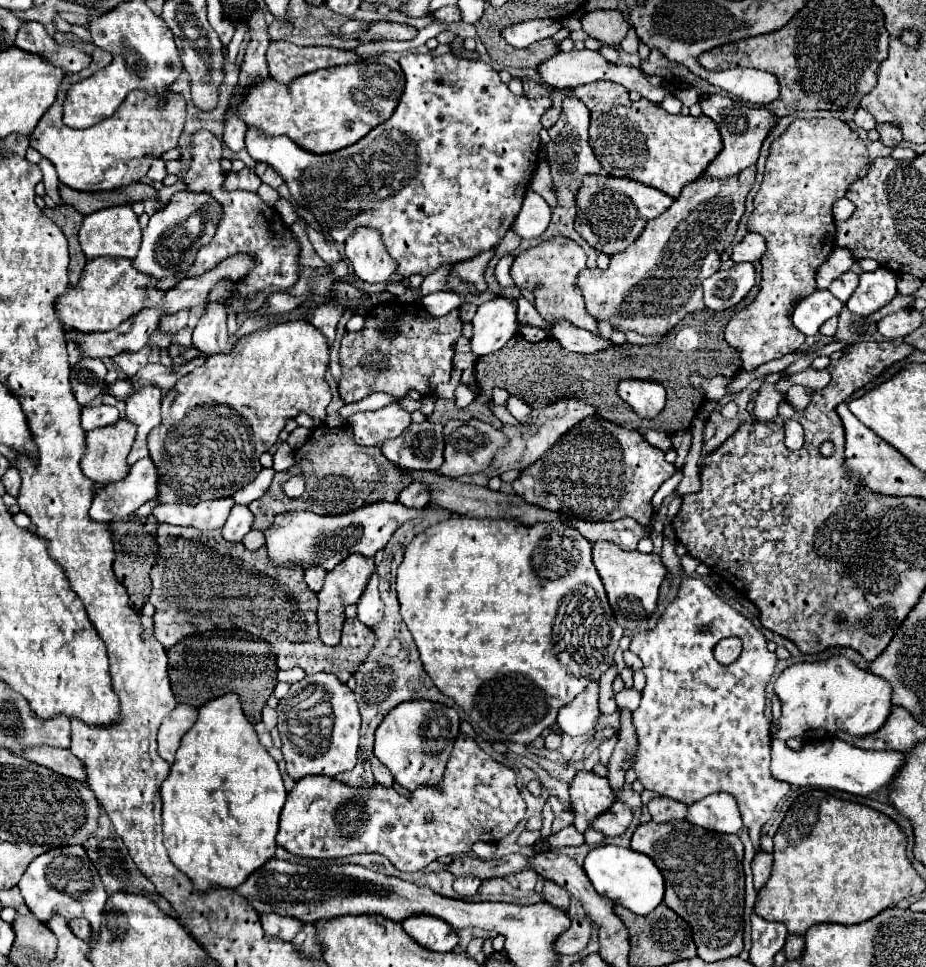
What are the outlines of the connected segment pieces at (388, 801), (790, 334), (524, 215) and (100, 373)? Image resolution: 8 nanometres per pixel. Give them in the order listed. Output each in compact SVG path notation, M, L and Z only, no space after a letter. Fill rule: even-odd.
M460 732L440 790L422 788L404 796L380 784L354 790L334 778L302 778L288 792L276 842L296 856L310 858L374 852L386 856L402 872L418 872L442 856L470 852L478 840L500 842L524 820L524 814L526 802L516 788L514 770L490 758L470 736ZM426 812L434 814L434 822L424 820Z
M796 118L788 126L788 130L778 140L774 140L770 148L764 180L758 194L754 196L754 210L748 218L748 232L756 232L766 240L766 252L762 256L762 288L756 300L742 312L732 316L726 326L726 340L730 346L740 350L742 370L746 372L752 372L760 364L782 358L790 352L796 352L806 340L806 336L794 328L790 320L790 308L794 298L804 298L812 290L816 290L816 284L812 284L812 274L834 250L836 228L832 206L846 194L848 186L854 182L854 134L856 132L850 130L846 122L834 118Z
M528 190L524 196L522 210L512 224L512 230L520 238L538 238L548 228L548 224L550 224L550 206L540 194Z
M84 358L72 368L70 384L80 406L86 406L90 400L104 392L104 376L106 366L98 358Z

